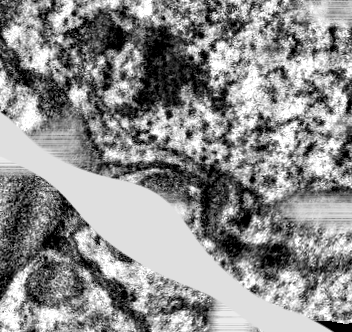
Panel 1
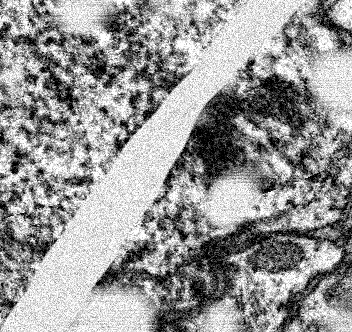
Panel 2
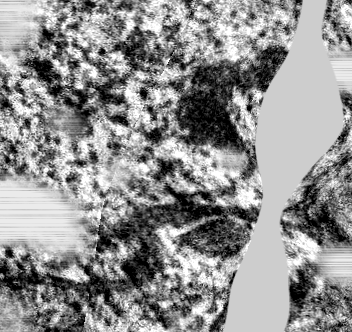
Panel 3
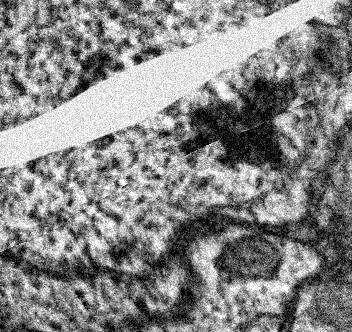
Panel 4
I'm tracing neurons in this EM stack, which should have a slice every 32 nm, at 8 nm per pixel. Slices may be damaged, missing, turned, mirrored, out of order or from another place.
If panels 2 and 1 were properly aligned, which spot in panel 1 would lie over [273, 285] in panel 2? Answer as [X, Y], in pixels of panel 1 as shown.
[138, 275]

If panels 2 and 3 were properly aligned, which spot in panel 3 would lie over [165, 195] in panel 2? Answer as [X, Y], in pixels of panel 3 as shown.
[150, 155]

